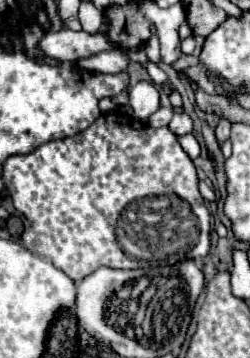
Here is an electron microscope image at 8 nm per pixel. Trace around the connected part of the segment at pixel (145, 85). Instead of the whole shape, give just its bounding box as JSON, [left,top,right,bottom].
[130,82,160,120]

